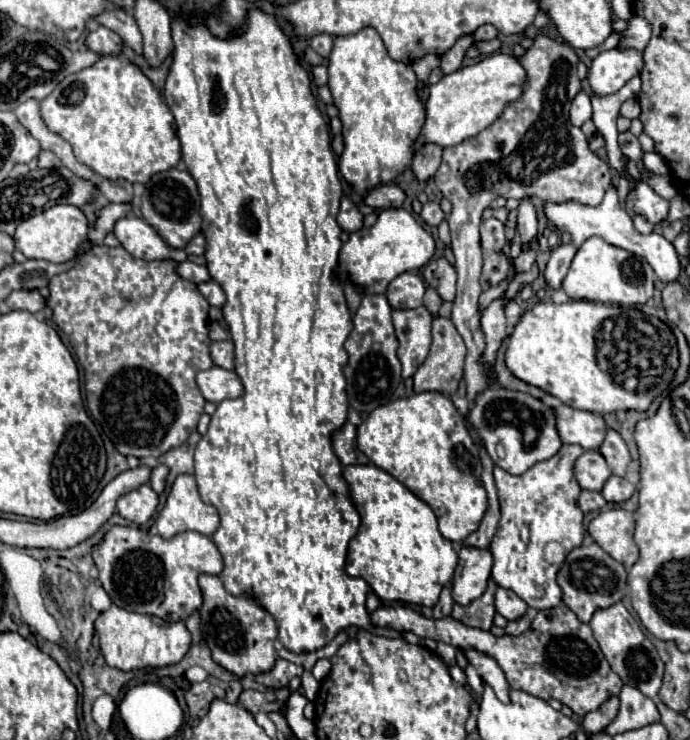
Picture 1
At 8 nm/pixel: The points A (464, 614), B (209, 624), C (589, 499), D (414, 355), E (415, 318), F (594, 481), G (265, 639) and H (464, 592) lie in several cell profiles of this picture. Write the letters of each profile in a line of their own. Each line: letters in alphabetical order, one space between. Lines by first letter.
A
B G
C
D E
F
H

